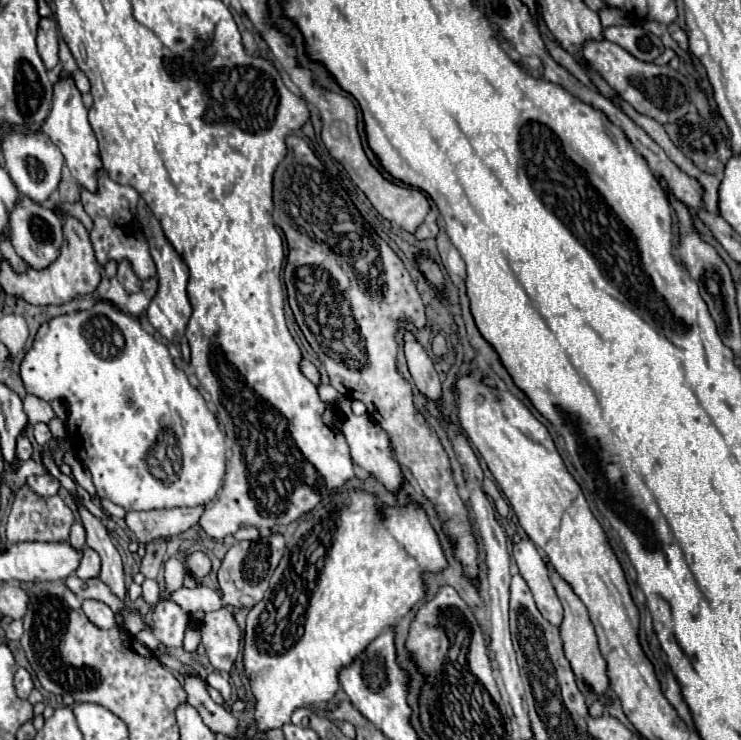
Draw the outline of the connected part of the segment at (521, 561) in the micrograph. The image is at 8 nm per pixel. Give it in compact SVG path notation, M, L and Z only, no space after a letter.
M522 539L514 545L512 555L518 563L520 575L526 579L526 583L534 595L534 601L536 601L542 617L558 627L562 623L562 605L550 583L550 575L544 565L542 553L534 547L532 541Z

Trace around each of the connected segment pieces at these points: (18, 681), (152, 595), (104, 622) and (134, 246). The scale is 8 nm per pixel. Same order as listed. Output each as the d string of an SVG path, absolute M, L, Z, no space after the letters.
M18 669L16 677L14 677L14 687L16 687L16 695L20 699L28 699L34 685L32 685L32 677L30 677L30 673L26 669Z
M146 579L142 583L142 599L148 603L148 605L156 605L158 599L162 599L160 595L160 585L154 581L154 579Z
M84 601L82 609L84 609L86 617L100 629L112 629L116 625L114 611L102 601Z
M96 175L96 181L98 181L98 189L94 193L80 187L80 203L84 205L84 211L90 215L92 223L94 223L94 227L90 231L90 241L94 245L96 261L100 265L106 265L108 261L120 263L122 259L126 259L126 261L130 261L130 265L140 281L154 277L156 267L150 257L146 237L142 235L138 217L136 217L138 193L130 185L120 185L106 175Z

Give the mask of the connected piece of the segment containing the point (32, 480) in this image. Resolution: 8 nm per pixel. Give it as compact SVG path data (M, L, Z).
M50 473L28 477L26 483L28 483L28 487L30 487L36 495L40 495L40 497L52 497L52 495L58 493L58 487L60 487L60 483L58 483Z

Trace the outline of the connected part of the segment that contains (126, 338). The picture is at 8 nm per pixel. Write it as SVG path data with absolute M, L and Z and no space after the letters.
M96 303L90 311L86 311L86 315L60 315L50 319L48 323L42 323L32 347L28 349L22 365L20 365L20 373L22 373L22 381L28 393L42 397L46 401L54 401L60 399L62 403L66 403L68 407L68 441L76 453L76 457L84 463L84 467L90 471L94 487L96 487L96 495L102 499L110 499L112 503L124 507L126 511L152 511L152 509L164 509L164 507L198 507L198 505L206 505L210 503L218 491L222 489L222 481L226 475L226 437L220 431L216 417L212 411L208 411L204 397L200 395L198 389L194 389L186 377L184 371L180 371L170 353L168 347L160 341L156 341L154 335L146 333L140 323L122 313L116 311L112 305L108 303Z

